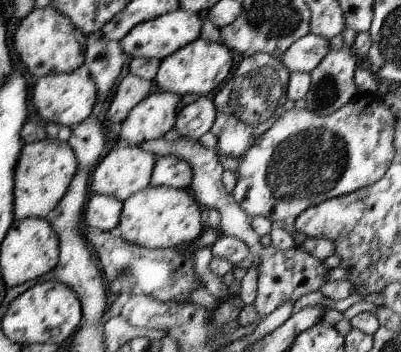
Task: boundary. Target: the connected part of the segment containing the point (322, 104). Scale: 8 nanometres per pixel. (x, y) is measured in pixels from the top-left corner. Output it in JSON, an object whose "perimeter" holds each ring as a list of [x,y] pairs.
{"perimeter":[[[351,48],[332,49],[310,71],[306,108],[319,115],[333,115],[358,93],[353,81],[360,59]]]}

